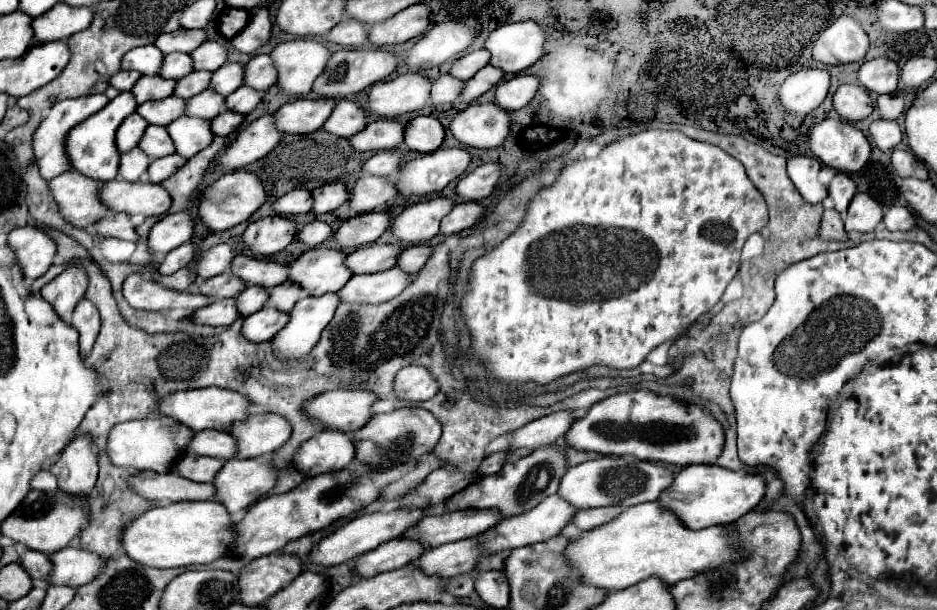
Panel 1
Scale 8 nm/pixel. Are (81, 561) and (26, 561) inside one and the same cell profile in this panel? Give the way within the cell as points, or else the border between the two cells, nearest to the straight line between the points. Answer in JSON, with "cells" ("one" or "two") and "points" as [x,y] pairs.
{"cells":"two","points":[[45,582],[48,580],[48,573],[51,569],[51,565],[48,561],[48,555]]}

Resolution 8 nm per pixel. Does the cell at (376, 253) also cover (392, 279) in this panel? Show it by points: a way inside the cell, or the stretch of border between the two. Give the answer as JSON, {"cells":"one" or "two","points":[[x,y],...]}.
{"cells":"two","points":[[352,275],[374,274],[387,271],[390,270],[392,267],[395,267]]}

